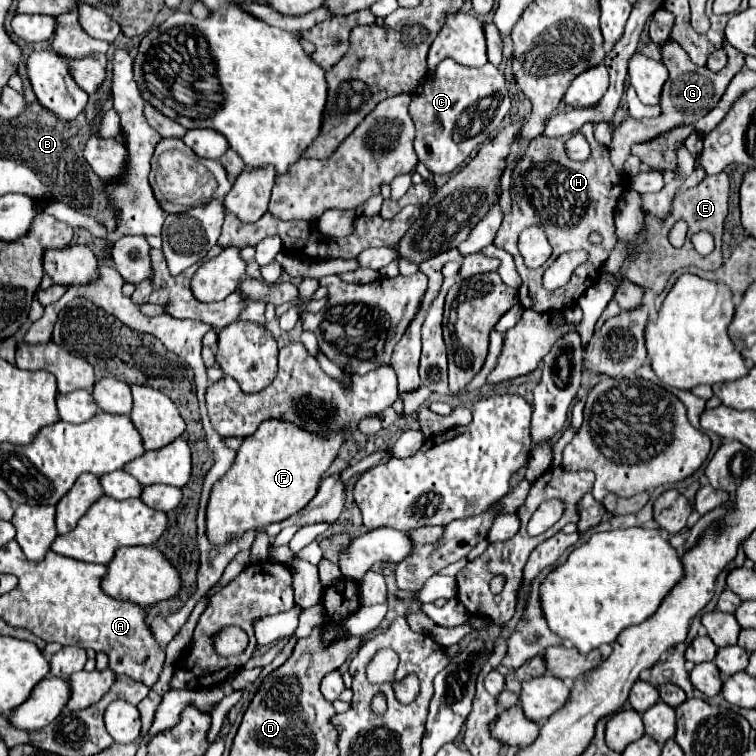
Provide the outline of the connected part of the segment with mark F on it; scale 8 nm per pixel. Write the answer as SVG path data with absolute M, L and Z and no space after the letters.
M278 418L262 422L254 434L244 438L244 442L236 454L236 462L232 464L228 474L220 482L216 482L216 486L212 488L212 496L210 496L208 512L206 512L208 540L216 542L216 544L228 542L230 536L244 534L250 528L256 528L256 530L266 528L268 524L282 522L284 518L302 510L316 496L320 480L322 480L324 472L330 468L330 464L334 462L334 458L338 456L342 442L344 442L344 434L340 434L340 432L316 434L316 432L308 432L292 422L278 420Z

